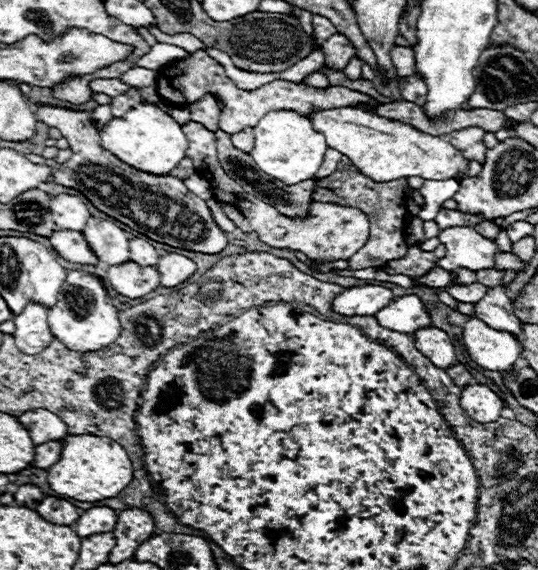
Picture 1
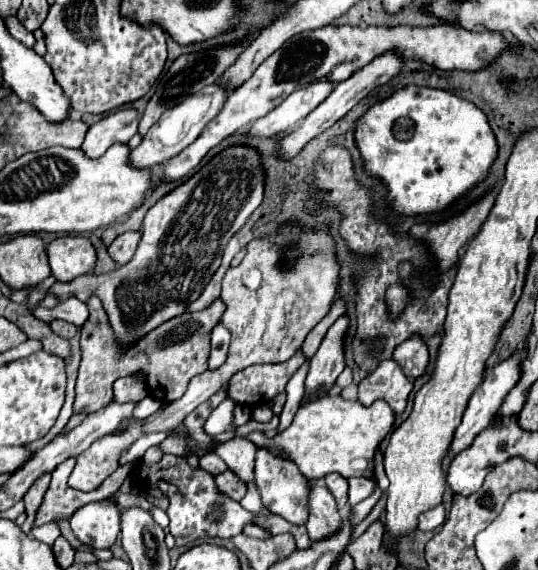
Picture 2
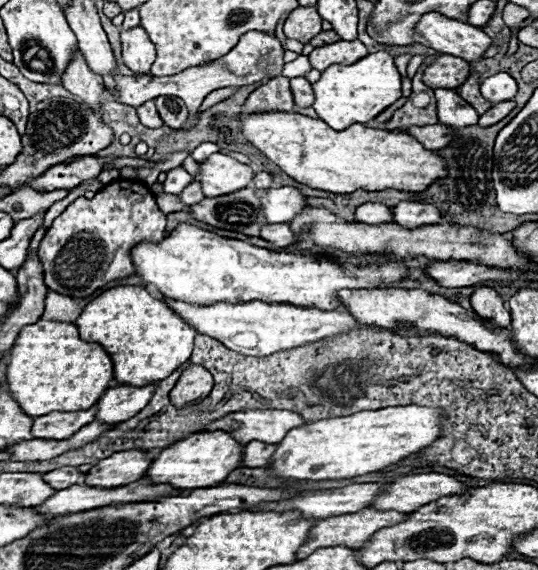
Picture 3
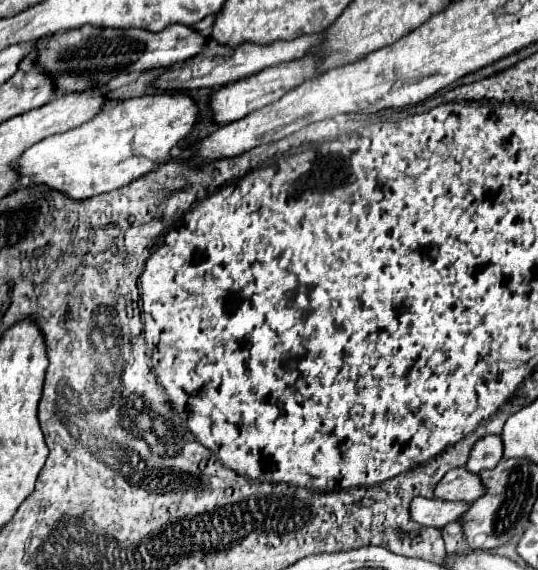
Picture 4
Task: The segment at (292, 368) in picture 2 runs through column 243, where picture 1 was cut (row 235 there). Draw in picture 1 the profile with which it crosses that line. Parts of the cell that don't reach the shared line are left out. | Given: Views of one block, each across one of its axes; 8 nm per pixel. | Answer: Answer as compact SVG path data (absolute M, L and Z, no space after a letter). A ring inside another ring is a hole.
M342 156L336 172L328 178L316 180L316 202L332 202L342 206L354 206L368 214L370 218L370 238L362 250L348 258L350 270L362 268L382 268L390 260L400 260L406 256L408 246L404 240L404 220L406 220L406 178L398 178L392 182L374 182L364 176L346 156Z

